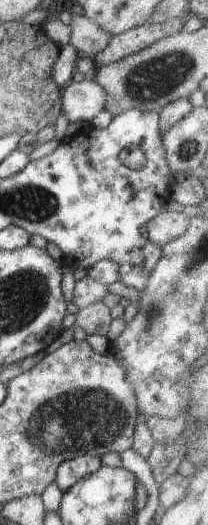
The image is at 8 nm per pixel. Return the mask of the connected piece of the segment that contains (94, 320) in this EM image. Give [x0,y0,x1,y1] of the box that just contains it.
[61,302,111,341]

